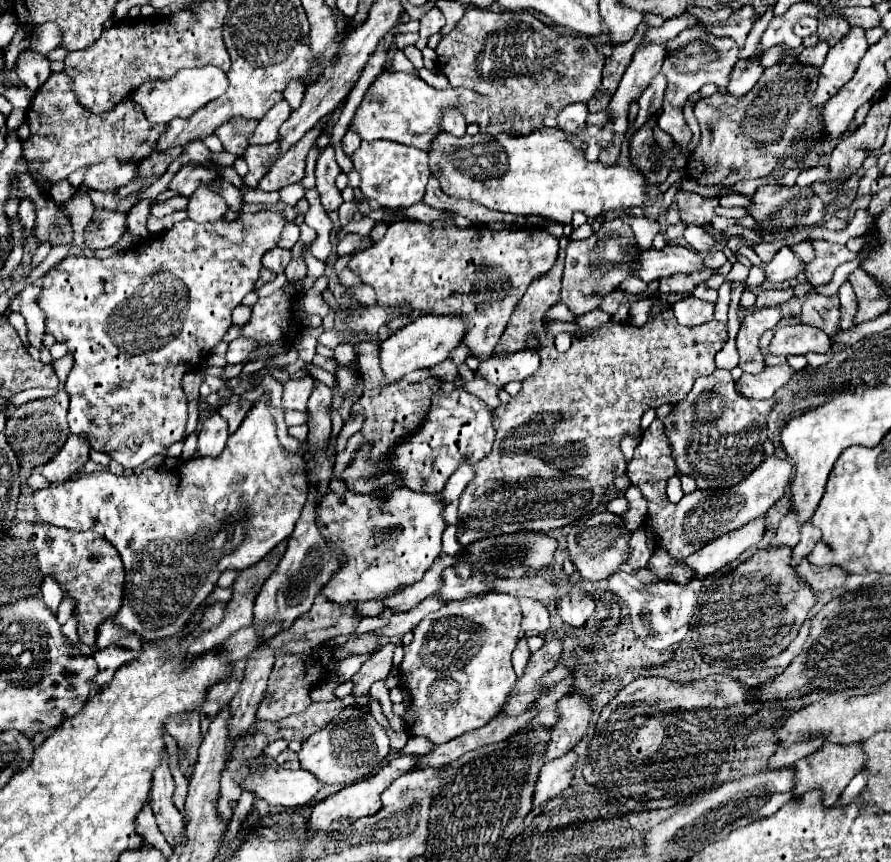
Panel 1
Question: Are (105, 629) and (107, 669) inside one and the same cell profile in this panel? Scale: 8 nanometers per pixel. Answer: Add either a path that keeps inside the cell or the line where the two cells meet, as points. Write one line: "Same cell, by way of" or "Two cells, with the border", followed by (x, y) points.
Two cells, with the border (97, 650), (104, 649), (105, 647), (110, 647), (111, 645), (118, 645), (122, 648), (129, 648), (132, 650), (139, 651)

